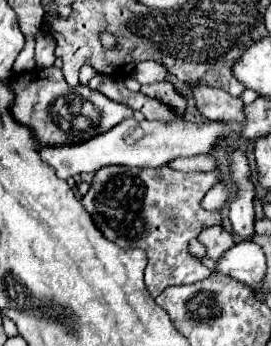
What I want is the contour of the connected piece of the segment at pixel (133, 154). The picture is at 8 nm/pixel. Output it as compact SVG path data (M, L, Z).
M127 118L115 128L111 128L109 132L95 136L93 140L87 140L85 144L41 148L41 156L47 164L51 164L57 170L59 178L67 180L75 174L97 172L99 168L109 166L109 164L157 168L177 156L207 154L213 148L213 144L223 136L229 136L229 124L221 124L221 122L199 124L199 122L187 122L187 120L161 124L161 122L149 122L149 120L137 122L135 118Z

